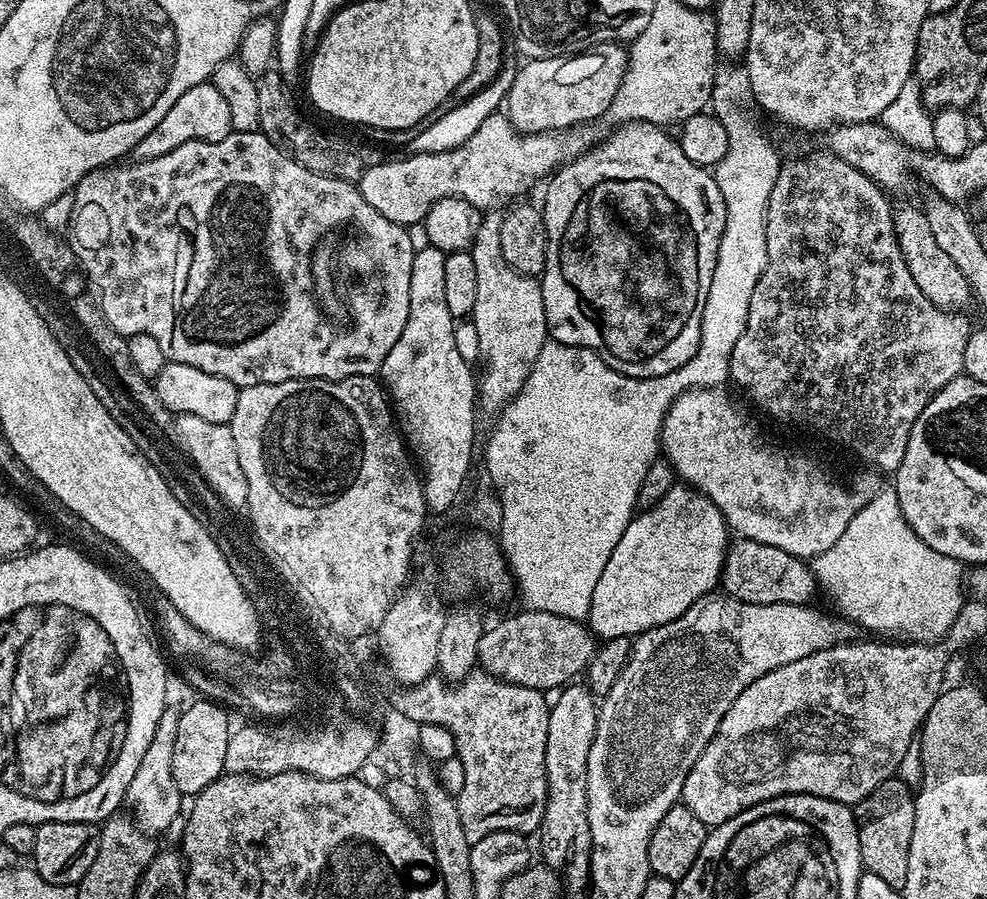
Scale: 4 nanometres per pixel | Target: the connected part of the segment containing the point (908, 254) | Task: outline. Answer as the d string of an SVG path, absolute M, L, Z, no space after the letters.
M899 208L892 213L896 241L902 250L902 258L906 258L906 266L910 266L910 274L914 282L918 282L918 290L934 302L934 306L945 310L960 310L970 300L970 289L962 270L954 266L954 261L938 247L934 233L930 231L930 222L926 222L926 214L919 208Z

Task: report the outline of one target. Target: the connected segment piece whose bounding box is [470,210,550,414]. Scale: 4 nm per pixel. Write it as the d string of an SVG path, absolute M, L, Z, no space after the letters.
M489 211L480 221L478 234L470 249L478 273L478 294L474 301L470 323L476 331L476 344L480 347L480 356L485 364L484 373L479 373L478 376L478 404L483 411L485 408L493 414L507 408L511 400L522 390L542 346L550 340L539 279L520 273L503 257L501 237L503 220L504 217L499 211Z

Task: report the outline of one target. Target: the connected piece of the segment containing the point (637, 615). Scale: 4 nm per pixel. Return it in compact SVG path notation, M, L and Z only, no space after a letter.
M683 482L673 484L659 502L637 511L622 538L618 538L618 546L614 546L614 554L610 554L610 562L606 562L602 578L598 578L598 586L594 586L586 617L588 627L605 641L623 636L635 638L666 622L674 622L674 618L686 614L698 598L709 595L715 589L712 587L721 583L729 543L730 529L722 510L718 510L718 506L714 506L714 502L697 488Z

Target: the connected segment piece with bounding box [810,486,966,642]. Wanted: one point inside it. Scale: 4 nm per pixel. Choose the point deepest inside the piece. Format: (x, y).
(882, 576)

